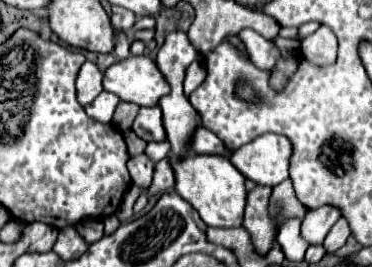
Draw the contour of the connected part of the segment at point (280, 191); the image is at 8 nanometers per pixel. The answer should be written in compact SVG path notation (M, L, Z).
M285 180L285 182L281 182L281 184L277 184L273 188L273 196L271 196L271 204L269 204L269 214L277 220L279 226L287 218L291 218L291 216L303 218L305 212L307 212L307 208L297 200L297 196L293 192L291 180Z

